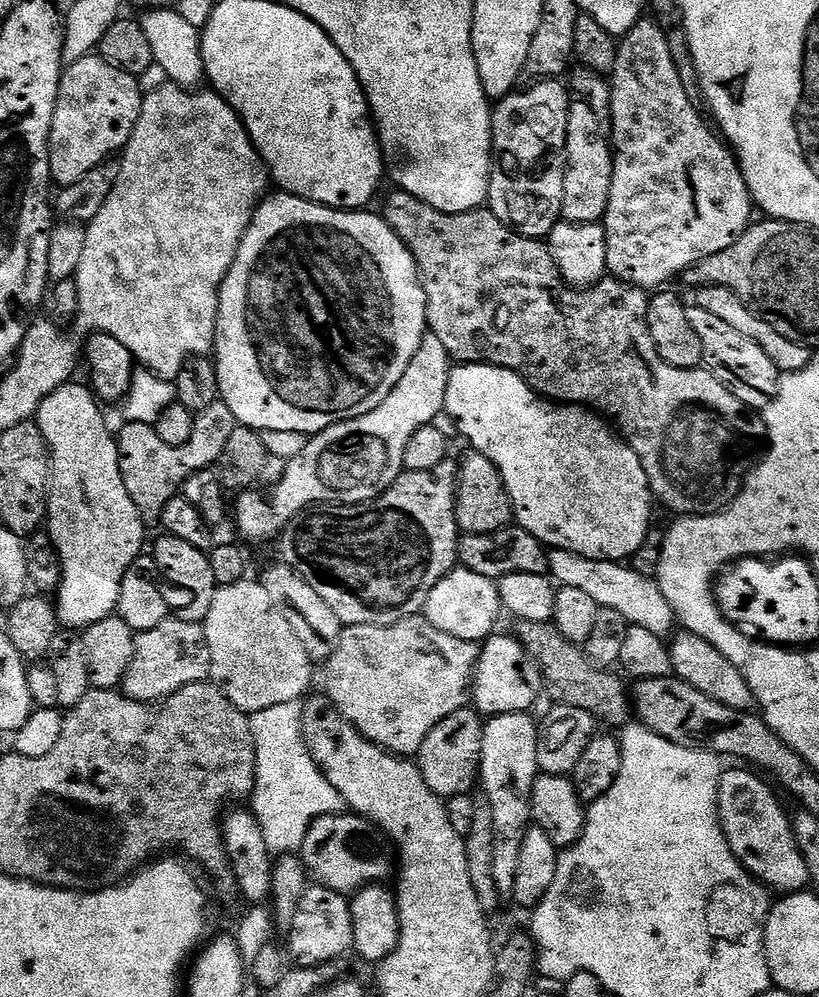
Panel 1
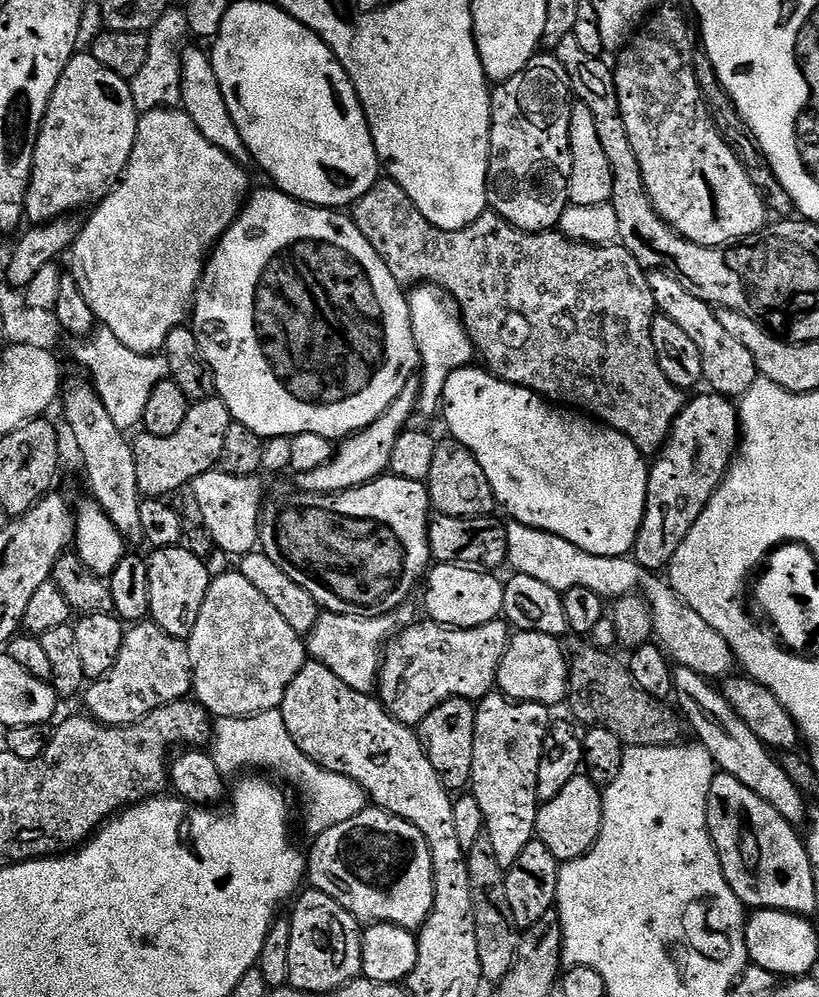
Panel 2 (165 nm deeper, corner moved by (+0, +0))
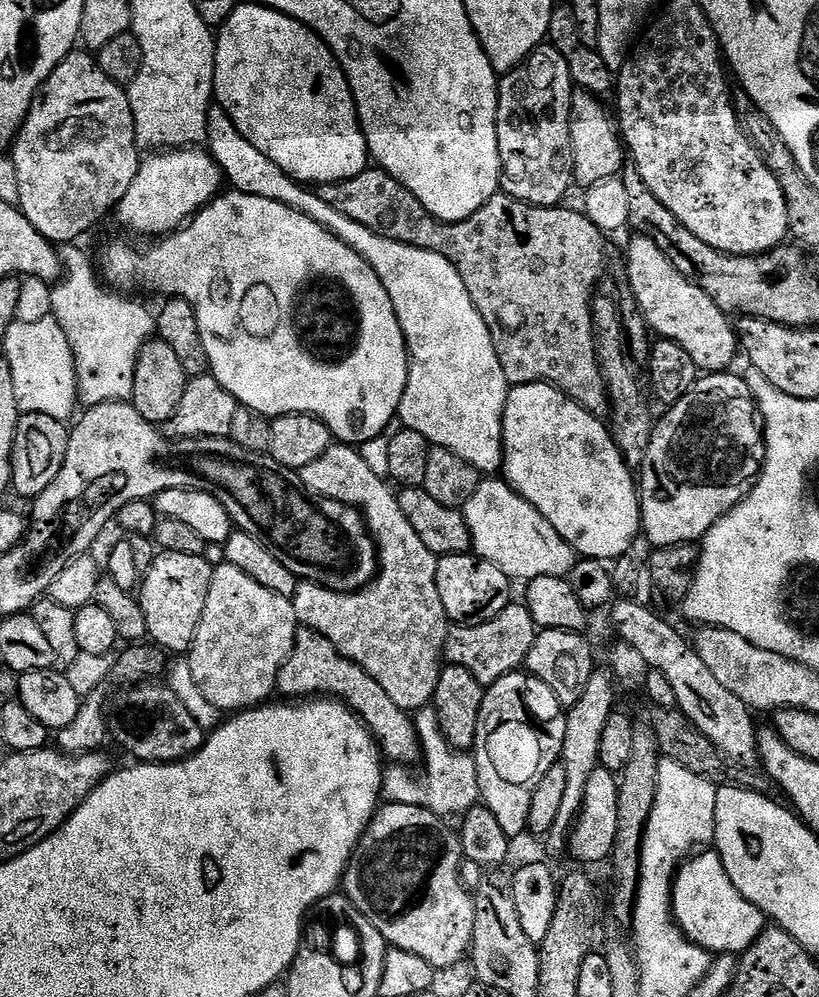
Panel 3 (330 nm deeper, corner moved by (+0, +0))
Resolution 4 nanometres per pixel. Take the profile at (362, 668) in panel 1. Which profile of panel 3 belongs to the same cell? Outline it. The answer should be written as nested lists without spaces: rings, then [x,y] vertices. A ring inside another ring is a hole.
[[[513,602],[507,604],[490,622],[482,622],[478,626],[456,626],[444,639],[443,659],[448,664],[461,664],[466,670],[478,678],[482,685],[498,682],[506,674],[517,671],[527,661],[530,646],[534,646],[538,629],[534,618],[530,614],[527,603]]]

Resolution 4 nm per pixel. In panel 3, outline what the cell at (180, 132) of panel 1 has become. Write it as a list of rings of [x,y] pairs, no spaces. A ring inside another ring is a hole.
[[[195,147],[156,150],[145,155],[140,169],[126,190],[126,198],[117,204],[114,216],[124,228],[148,238],[163,238],[188,223],[200,209],[221,195],[222,173],[207,151]]]

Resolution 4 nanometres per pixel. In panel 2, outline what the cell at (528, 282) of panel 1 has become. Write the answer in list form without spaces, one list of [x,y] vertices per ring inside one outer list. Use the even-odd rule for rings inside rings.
[[[381,178],[376,181],[374,187],[366,190],[362,198],[353,204],[350,209],[352,221],[366,234],[366,238],[378,250],[378,254],[390,266],[394,278],[399,280],[401,285],[416,286],[421,282],[425,284],[435,284],[437,288],[443,288],[457,306],[460,307],[460,319],[463,320],[465,328],[468,329],[468,336],[472,339],[475,351],[484,355],[487,367],[492,375],[499,376],[500,379],[517,384],[523,388],[528,388],[532,392],[537,392],[545,400],[557,405],[567,406],[569,409],[583,410],[591,414],[600,423],[626,434],[638,446],[638,450],[645,454],[656,454],[668,443],[668,436],[672,433],[672,423],[678,418],[678,414],[684,409],[686,403],[685,389],[674,386],[670,378],[662,370],[662,366],[656,357],[654,342],[652,341],[652,319],[657,316],[658,309],[654,302],[654,294],[650,290],[648,272],[626,250],[624,245],[617,242],[615,244],[583,244],[577,240],[572,240],[559,230],[549,230],[547,232],[523,232],[510,222],[506,222],[494,211],[485,210],[480,217],[470,226],[462,230],[442,230],[434,226],[424,215],[414,202],[398,186],[398,182],[391,178]]]

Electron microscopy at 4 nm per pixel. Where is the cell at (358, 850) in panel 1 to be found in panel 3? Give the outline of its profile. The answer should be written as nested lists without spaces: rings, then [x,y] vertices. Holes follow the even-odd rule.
[[[385,803],[377,807],[376,815],[360,835],[360,841],[356,843],[356,849],[348,860],[348,866],[344,870],[342,877],[342,892],[348,897],[348,901],[364,915],[373,926],[382,934],[385,945],[393,948],[401,948],[410,954],[418,954],[418,958],[426,958],[430,966],[437,970],[452,968],[460,959],[469,955],[472,946],[472,935],[475,930],[475,902],[471,891],[464,889],[464,884],[460,881],[460,864],[465,863],[464,851],[460,845],[459,835],[447,828],[445,821],[440,816],[432,813],[429,809],[424,809],[418,805],[404,805],[396,803]]]

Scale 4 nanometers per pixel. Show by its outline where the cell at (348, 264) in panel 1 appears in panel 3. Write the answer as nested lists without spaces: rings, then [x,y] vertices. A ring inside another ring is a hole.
[[[228,190],[200,209],[187,224],[149,244],[152,244],[149,248],[140,248],[137,252],[132,244],[106,245],[100,260],[98,256],[98,268],[103,279],[124,294],[135,293],[132,292],[135,288],[141,288],[144,292],[161,292],[164,298],[179,298],[187,302],[197,316],[210,375],[234,397],[237,405],[269,418],[313,416],[328,427],[339,443],[349,446],[361,446],[378,438],[386,430],[387,423],[398,416],[402,394],[408,385],[408,347],[400,324],[392,313],[390,298],[372,267],[357,252],[347,248],[334,233],[327,232],[321,224],[314,222],[314,218],[306,218],[306,214],[282,202],[270,202],[270,198],[254,198],[254,194]]]

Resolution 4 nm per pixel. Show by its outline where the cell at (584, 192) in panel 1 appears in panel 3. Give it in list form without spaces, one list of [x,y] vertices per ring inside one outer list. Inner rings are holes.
[[[573,91],[570,146],[572,147],[572,174],[581,189],[588,189],[603,180],[615,180],[626,164],[626,149],[615,119],[608,117],[601,101],[590,92]],[[625,160],[625,161],[624,161]]]

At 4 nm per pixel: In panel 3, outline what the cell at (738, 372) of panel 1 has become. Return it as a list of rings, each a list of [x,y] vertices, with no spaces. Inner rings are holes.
[[[633,235],[631,239],[628,244],[628,284],[644,323],[659,339],[678,342],[678,346],[694,358],[701,373],[729,371],[736,360],[736,352],[738,356],[738,332],[728,321],[731,320],[729,313],[723,312],[706,290],[678,274],[674,262],[670,262],[650,238]]]

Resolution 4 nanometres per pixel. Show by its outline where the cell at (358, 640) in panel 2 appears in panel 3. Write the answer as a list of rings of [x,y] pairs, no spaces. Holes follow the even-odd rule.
[[[333,443],[308,466],[299,469],[298,479],[315,496],[349,504],[359,511],[376,541],[378,571],[375,580],[357,592],[331,592],[320,584],[297,583],[296,591],[290,597],[297,621],[303,627],[324,636],[344,657],[362,666],[400,709],[407,712],[421,711],[431,703],[436,692],[437,680],[442,671],[444,639],[450,631],[450,621],[442,606],[442,598],[438,598],[438,557],[424,545],[422,538],[418,538],[414,526],[406,522],[406,514],[402,514],[397,493],[388,489],[389,481],[374,474],[355,447]]]

